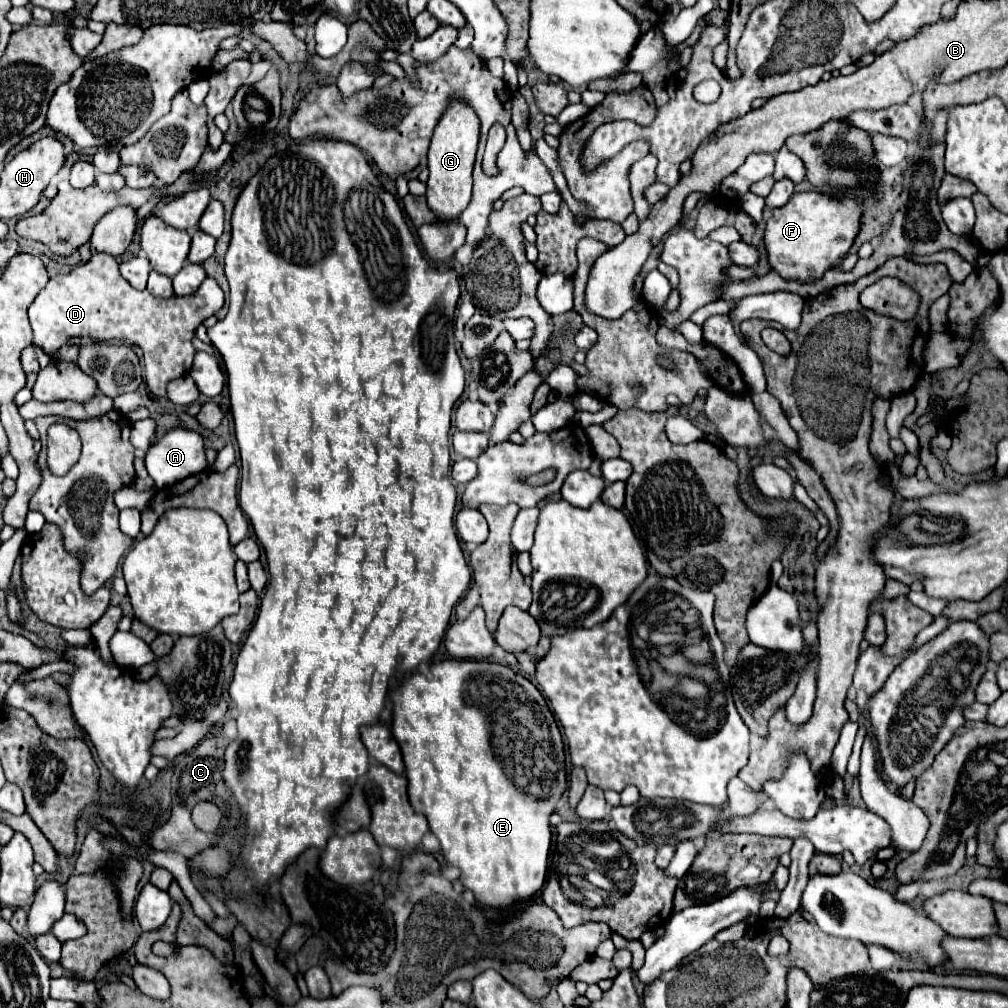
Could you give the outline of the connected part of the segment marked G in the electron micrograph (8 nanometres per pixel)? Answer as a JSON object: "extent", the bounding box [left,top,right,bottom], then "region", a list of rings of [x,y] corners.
{"extent":[428,100,480,220],"region":[[[452,100],[440,116],[428,150],[428,206],[438,214],[438,220],[454,220],[468,206],[472,196],[472,166],[480,140],[480,120],[464,100]]]}

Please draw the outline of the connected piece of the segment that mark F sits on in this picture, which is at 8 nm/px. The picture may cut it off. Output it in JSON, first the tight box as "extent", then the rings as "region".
{"extent":[764,178,862,280],"region":[[[786,178],[778,180],[766,198],[766,206],[776,208],[772,218],[766,222],[764,234],[768,260],[772,270],[776,270],[786,280],[816,280],[848,254],[862,226],[862,202],[846,194],[838,198],[820,192],[792,194],[794,184]]]}

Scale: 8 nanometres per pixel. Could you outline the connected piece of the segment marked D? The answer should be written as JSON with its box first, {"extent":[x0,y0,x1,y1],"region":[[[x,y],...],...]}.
{"extent":[28,254,224,396],"region":[[[94,254],[90,262],[76,266],[68,274],[58,274],[48,280],[48,284],[38,292],[34,302],[28,308],[30,324],[34,330],[34,344],[48,356],[54,356],[54,352],[66,344],[94,344],[104,340],[126,340],[130,344],[136,344],[144,352],[144,382],[148,390],[154,396],[166,396],[166,384],[174,378],[180,378],[190,372],[192,360],[196,354],[196,348],[192,346],[192,338],[196,334],[196,328],[208,318],[214,316],[224,306],[224,292],[220,290],[218,282],[214,278],[206,278],[206,282],[196,290],[196,294],[190,296],[172,296],[172,298],[156,298],[148,290],[138,292],[132,288],[118,272],[118,262],[110,254]]]}

